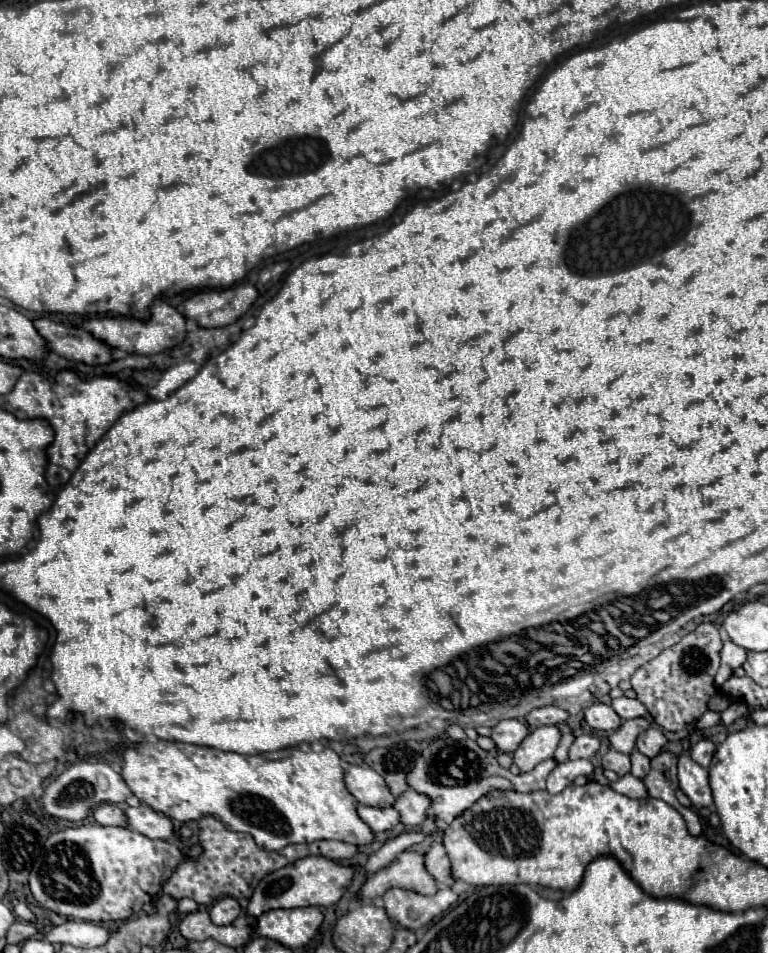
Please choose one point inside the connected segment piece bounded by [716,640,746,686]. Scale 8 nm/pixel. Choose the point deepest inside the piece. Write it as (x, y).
(732, 656)

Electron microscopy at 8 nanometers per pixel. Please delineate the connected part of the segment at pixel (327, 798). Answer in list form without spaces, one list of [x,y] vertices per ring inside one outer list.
[[[158,740],[154,744],[140,742],[134,748],[126,748],[122,758],[124,764],[120,774],[132,794],[156,812],[162,812],[170,820],[182,824],[198,820],[200,816],[214,816],[234,832],[252,834],[262,850],[280,850],[288,844],[306,844],[316,840],[342,840],[356,846],[364,846],[374,840],[374,832],[356,814],[358,802],[344,786],[344,770],[332,748],[324,748],[322,752],[304,752],[294,746],[278,752],[242,756],[206,746]]]

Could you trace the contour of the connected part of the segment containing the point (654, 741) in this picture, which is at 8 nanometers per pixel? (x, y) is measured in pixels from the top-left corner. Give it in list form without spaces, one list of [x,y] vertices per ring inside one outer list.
[[[650,726],[650,728],[644,730],[644,732],[638,736],[638,740],[636,740],[636,748],[638,748],[642,754],[646,754],[648,758],[658,756],[664,744],[666,744],[666,738],[664,738],[664,734],[662,734],[662,730],[660,730],[658,726]]]

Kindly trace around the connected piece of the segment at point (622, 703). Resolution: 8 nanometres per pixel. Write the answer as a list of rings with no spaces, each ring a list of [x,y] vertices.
[[[622,696],[622,698],[614,698],[610,706],[614,708],[614,712],[616,712],[622,720],[648,716],[648,712],[646,712],[644,704],[642,704],[642,702],[638,702],[636,698],[626,698],[626,696]]]

